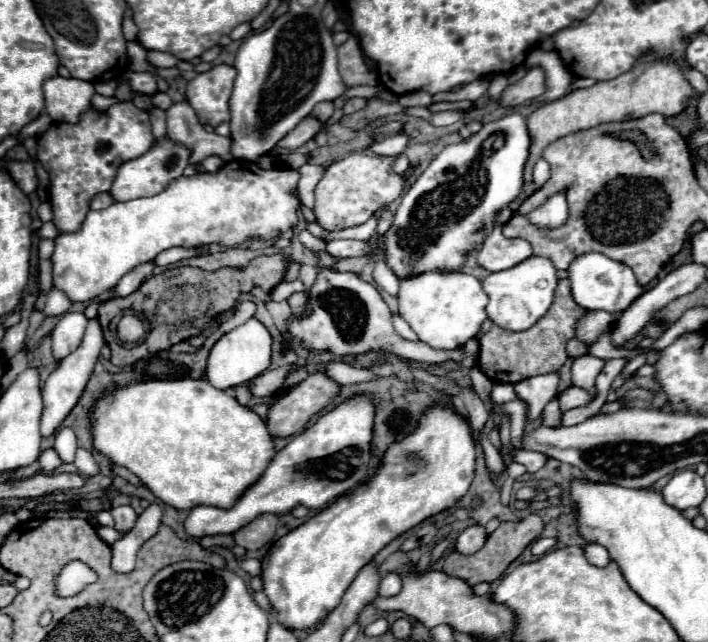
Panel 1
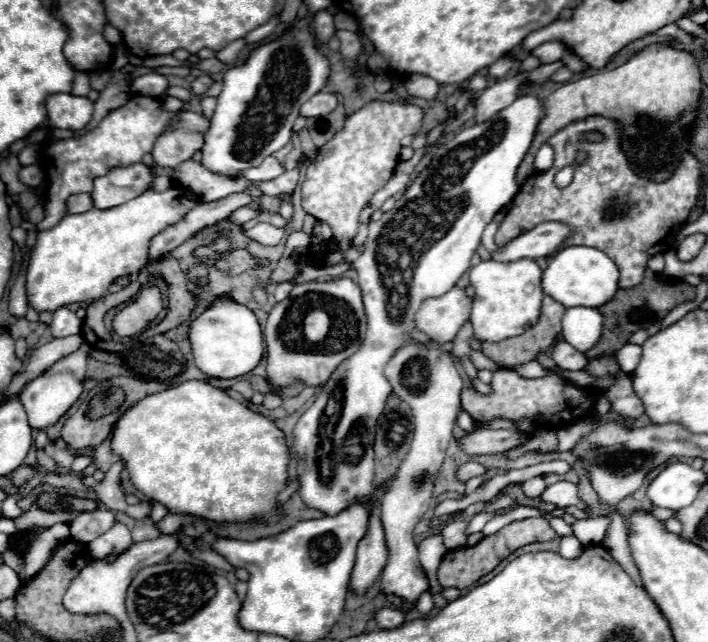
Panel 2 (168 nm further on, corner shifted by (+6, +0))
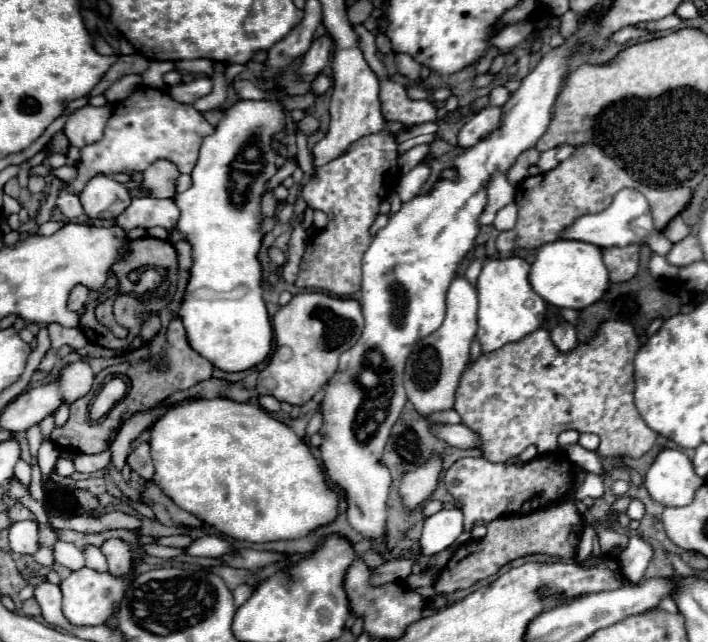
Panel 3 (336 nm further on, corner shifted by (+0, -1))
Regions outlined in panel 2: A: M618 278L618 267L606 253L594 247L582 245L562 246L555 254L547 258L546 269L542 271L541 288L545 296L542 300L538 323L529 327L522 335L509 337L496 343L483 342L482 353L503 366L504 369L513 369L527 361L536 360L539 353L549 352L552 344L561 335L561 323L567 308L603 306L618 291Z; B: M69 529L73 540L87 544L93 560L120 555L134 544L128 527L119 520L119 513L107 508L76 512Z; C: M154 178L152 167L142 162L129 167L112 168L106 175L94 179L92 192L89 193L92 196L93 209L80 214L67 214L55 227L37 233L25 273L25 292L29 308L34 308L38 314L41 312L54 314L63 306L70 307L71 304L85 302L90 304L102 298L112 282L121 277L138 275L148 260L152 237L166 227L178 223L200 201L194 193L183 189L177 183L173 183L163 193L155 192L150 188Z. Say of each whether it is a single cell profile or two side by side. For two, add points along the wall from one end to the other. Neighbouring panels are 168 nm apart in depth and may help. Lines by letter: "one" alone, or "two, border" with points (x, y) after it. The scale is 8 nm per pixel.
A: two, border (545, 295), (548, 294), (566, 308)
B: two, border (118, 519), (107, 530), (86, 543)
C: two, border (149, 188), (121, 204), (109, 208), (93, 208)

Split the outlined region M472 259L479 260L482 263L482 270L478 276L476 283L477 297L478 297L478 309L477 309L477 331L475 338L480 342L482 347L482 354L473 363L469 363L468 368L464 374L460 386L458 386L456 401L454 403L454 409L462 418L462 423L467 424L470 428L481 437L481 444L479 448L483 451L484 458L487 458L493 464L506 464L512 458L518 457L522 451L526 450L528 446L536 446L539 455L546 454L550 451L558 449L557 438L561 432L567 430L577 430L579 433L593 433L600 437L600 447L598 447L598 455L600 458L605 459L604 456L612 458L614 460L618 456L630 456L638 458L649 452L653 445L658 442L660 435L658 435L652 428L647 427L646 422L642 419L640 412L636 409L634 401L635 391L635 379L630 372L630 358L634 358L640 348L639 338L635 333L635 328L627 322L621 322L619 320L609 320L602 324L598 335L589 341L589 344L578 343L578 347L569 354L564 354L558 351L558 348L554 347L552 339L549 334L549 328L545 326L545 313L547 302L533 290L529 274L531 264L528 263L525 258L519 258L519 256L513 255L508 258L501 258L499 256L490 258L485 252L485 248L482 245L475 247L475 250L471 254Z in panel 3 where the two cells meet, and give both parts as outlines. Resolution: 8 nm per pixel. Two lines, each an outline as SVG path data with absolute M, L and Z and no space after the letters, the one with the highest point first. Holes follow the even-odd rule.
M482 245L475 247L471 258L482 263L482 270L475 286L478 297L475 338L482 347L481 355L499 350L506 344L516 342L545 326L547 302L533 290L529 279L531 264L525 258L516 255L508 258L490 258Z
M611 319L602 324L598 335L589 344L578 343L574 351L564 354L554 347L549 328L543 326L469 363L462 374L453 410L460 414L463 424L467 424L481 437L479 448L483 451L483 457L493 464L508 463L528 446L536 446L539 455L555 451L558 449L558 435L564 430L597 434L600 437L597 453L602 459L605 459L604 456L612 458L611 461L618 456L641 457L653 448L660 435L647 427L635 406L635 379L630 372L630 358L638 353L638 341L631 324Z

